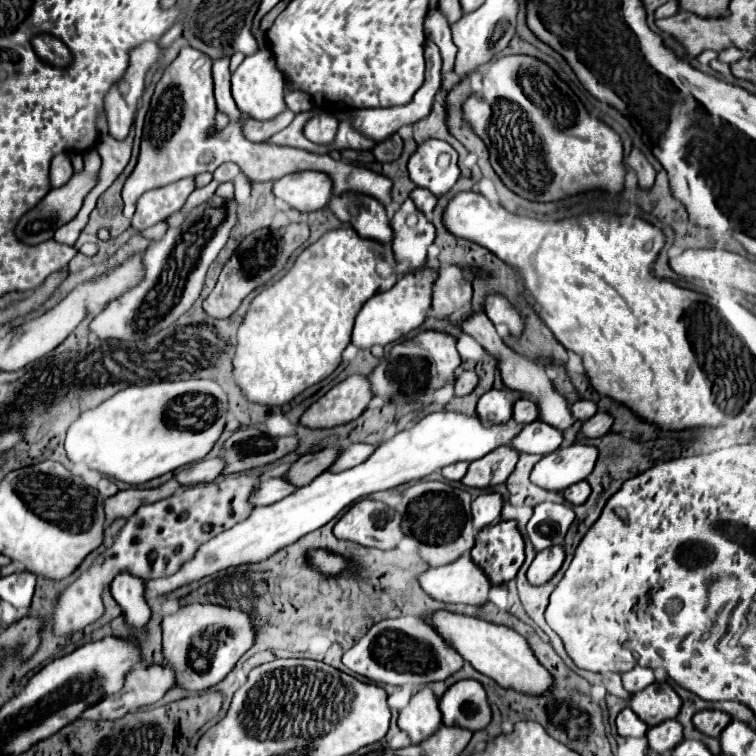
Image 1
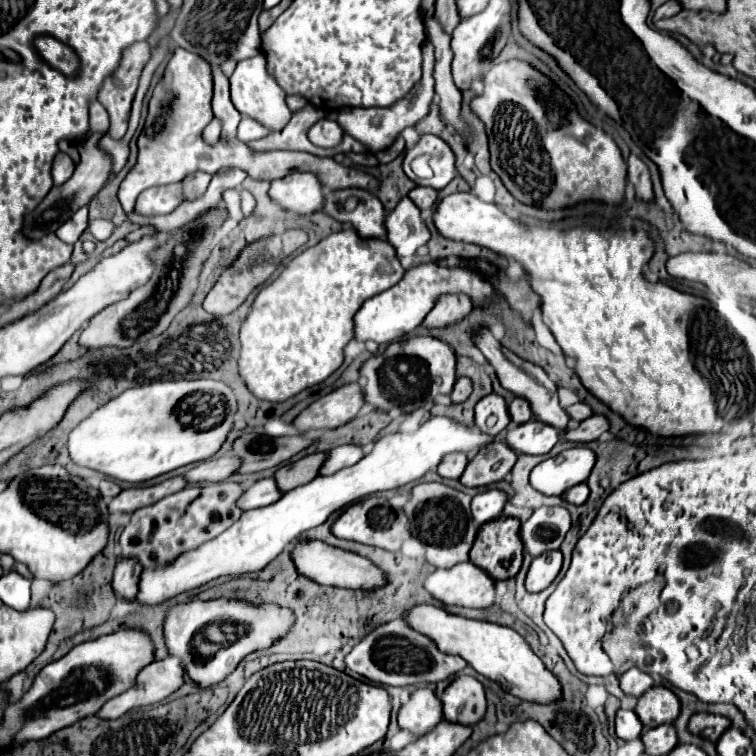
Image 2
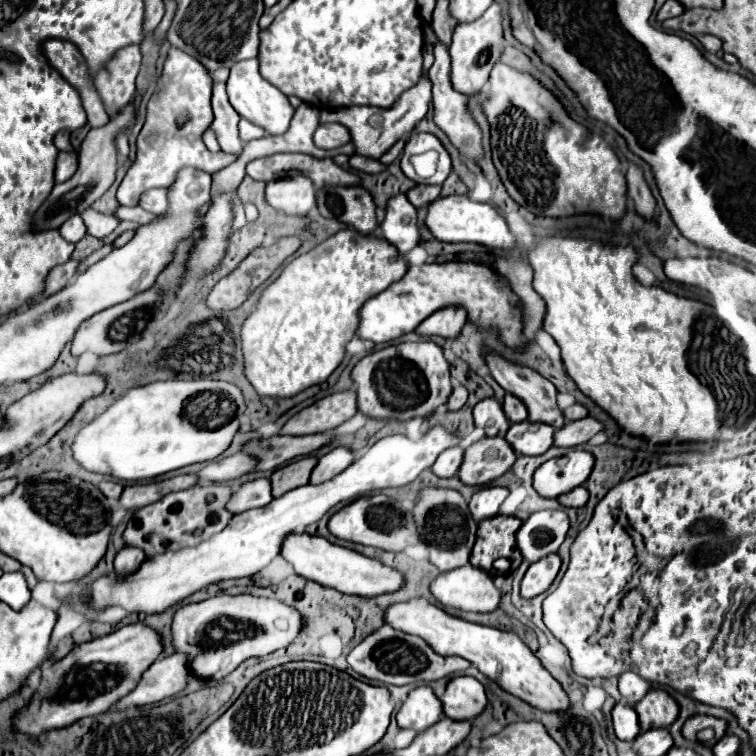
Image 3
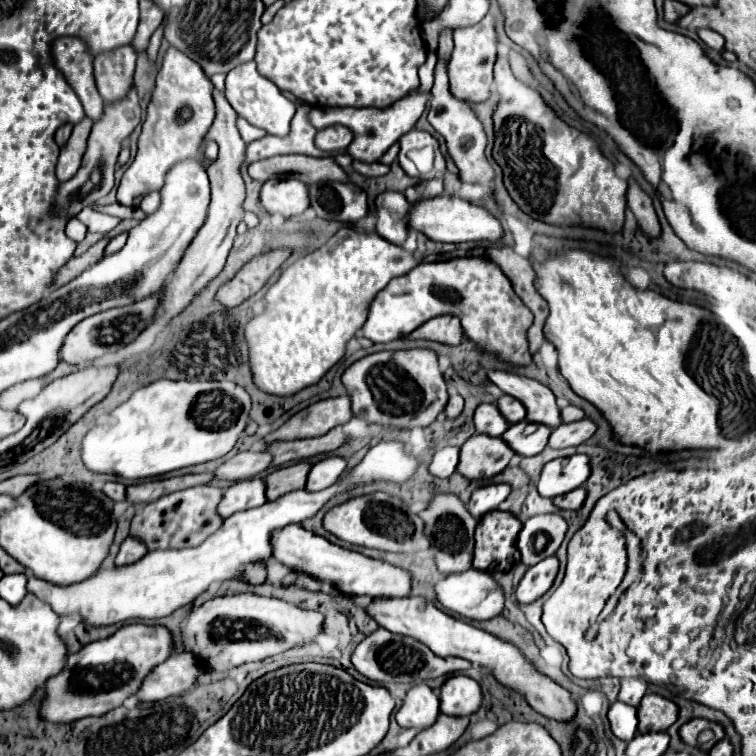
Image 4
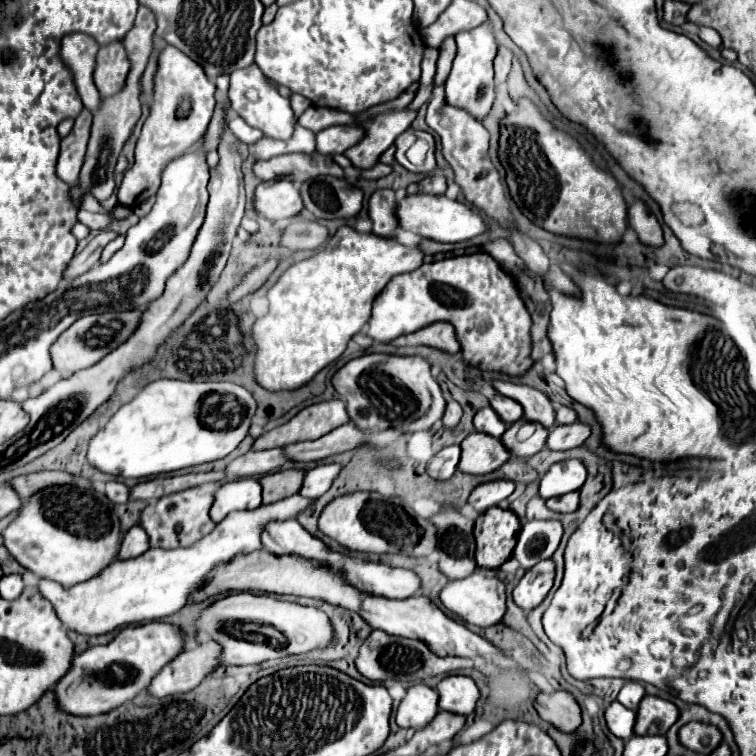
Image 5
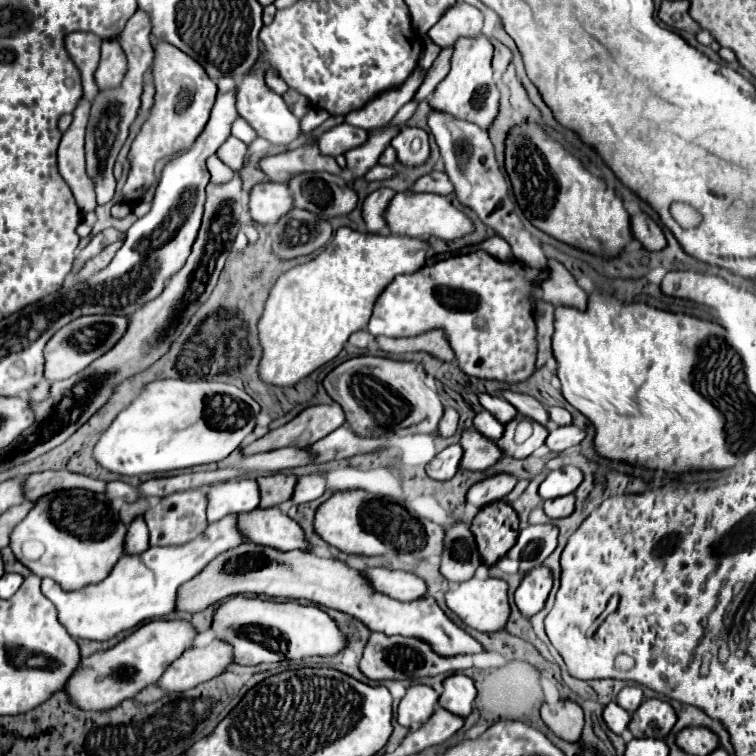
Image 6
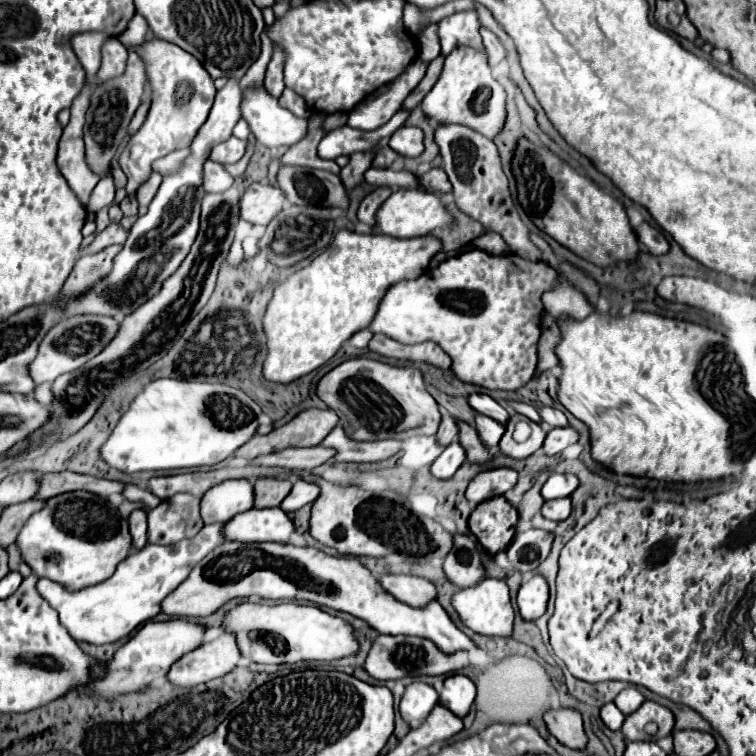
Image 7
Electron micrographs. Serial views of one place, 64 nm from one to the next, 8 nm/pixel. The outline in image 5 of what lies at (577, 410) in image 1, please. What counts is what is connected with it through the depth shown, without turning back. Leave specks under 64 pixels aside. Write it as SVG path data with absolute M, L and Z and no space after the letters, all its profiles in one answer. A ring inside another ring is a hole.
M560 406L556 408L556 424L572 424L576 422L576 412L572 408Z

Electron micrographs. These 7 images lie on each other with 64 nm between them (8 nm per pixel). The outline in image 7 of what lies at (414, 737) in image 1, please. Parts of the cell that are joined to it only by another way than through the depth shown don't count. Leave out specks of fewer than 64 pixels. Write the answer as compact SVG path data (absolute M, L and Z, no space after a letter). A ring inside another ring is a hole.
M412 682L410 686L406 686L406 692L402 696L400 716L404 718L404 722L410 724L410 728L416 728L426 720L426 716L436 704L438 692L432 686L424 682Z

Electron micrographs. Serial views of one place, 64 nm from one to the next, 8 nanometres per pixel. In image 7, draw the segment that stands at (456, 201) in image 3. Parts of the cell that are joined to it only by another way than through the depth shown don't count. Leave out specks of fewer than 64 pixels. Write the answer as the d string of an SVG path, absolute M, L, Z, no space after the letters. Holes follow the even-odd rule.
M408 188L396 190L382 204L380 212L376 212L376 228L392 238L418 238L450 224L452 224L452 214L446 210L446 206L440 202L436 194L426 190L408 190Z

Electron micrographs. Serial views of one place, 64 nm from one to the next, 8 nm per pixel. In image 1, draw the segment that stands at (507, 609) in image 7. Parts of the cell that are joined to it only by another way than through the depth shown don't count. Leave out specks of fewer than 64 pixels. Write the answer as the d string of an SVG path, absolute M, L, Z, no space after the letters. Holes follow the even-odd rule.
M462 556L446 566L428 568L420 574L420 586L434 600L472 606L486 604L492 588L488 576L468 556Z

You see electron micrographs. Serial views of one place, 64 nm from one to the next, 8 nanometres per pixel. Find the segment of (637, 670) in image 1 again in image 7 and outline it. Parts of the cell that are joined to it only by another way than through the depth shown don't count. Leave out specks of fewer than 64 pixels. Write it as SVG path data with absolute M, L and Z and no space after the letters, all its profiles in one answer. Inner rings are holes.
M634 686L622 690L622 692L614 698L614 704L616 704L616 706L620 708L620 712L626 714L626 716L632 714L632 712L636 712L642 702L644 702L644 696L642 696Z

